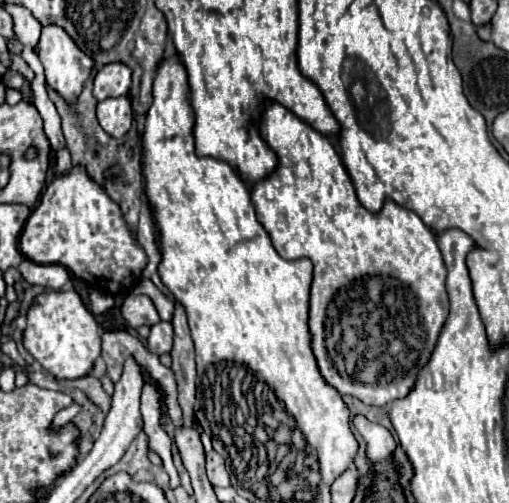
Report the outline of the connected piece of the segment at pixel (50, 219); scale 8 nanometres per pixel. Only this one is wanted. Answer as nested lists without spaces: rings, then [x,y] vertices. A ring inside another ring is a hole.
[[[74,166],[66,176],[56,176],[44,190],[40,204],[26,220],[20,248],[26,258],[38,264],[62,264],[102,292],[128,290],[148,264],[146,252],[132,236],[118,204],[88,178],[82,166]]]

